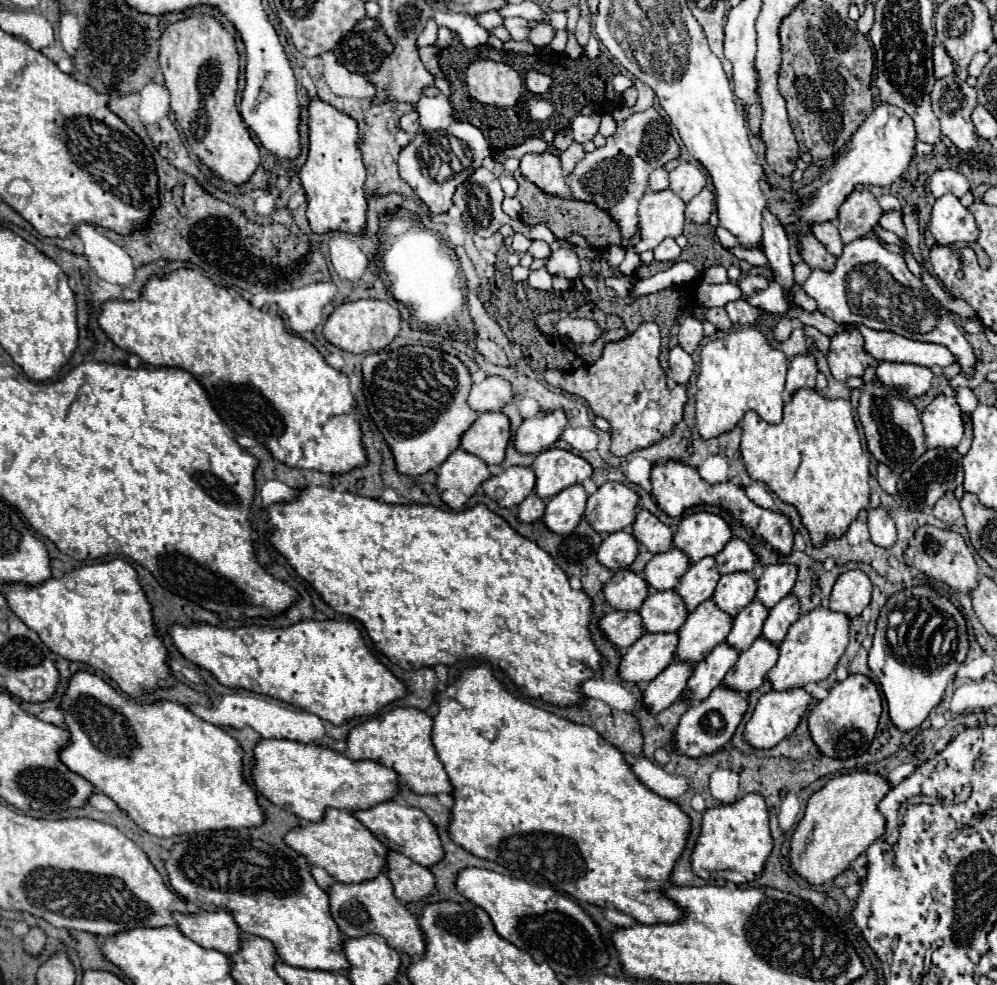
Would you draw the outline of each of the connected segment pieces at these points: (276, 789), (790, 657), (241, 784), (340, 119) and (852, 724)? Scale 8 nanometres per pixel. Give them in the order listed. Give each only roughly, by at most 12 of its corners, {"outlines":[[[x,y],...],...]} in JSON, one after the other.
{"outlines":[[[261,740],[253,780],[321,822],[399,794],[395,770],[327,746]],[[817,606],[779,644],[773,690],[825,680],[849,644],[849,616]],[[77,672],[59,752],[149,834],[265,822],[241,744]],[[309,100],[313,232],[365,228],[357,122]],[[849,674],[809,712],[813,742],[833,758],[863,754],[881,696]]]}

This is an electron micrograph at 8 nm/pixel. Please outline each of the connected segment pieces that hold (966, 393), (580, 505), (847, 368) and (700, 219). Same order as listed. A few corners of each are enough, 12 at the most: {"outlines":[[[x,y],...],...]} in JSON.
{"outlines":[[[957,388],[957,404],[963,414],[977,408],[971,388]],[[573,484],[547,500],[545,526],[569,534],[583,518],[587,492]],[[857,328],[829,336],[833,378],[861,378],[879,362],[863,348]],[[703,188],[685,210],[691,222],[705,224],[715,206],[711,190]]]}

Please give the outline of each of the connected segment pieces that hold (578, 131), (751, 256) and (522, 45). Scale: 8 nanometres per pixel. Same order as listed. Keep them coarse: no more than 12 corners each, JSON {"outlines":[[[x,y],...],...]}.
{"outlines":[[[577,114],[571,122],[579,144],[597,134],[599,118]],[[731,250],[739,260],[753,266],[769,268],[769,260],[763,250]],[[529,41],[505,42],[505,50],[517,54],[533,55],[537,48]]]}

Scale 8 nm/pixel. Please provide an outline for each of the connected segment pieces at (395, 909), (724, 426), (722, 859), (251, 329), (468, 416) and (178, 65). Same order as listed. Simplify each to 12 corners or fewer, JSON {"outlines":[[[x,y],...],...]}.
{"outlines":[[[387,874],[327,894],[347,938],[379,934],[425,954],[419,920]],[[747,326],[701,348],[697,430],[779,424],[789,360]],[[761,794],[703,814],[691,866],[749,884],[773,850]],[[181,268],[99,324],[293,468],[367,466],[350,381]],[[365,356],[369,414],[401,474],[439,468],[479,416],[457,356]],[[215,16],[159,42],[189,150],[245,184],[259,148],[235,104],[239,52]]]}

